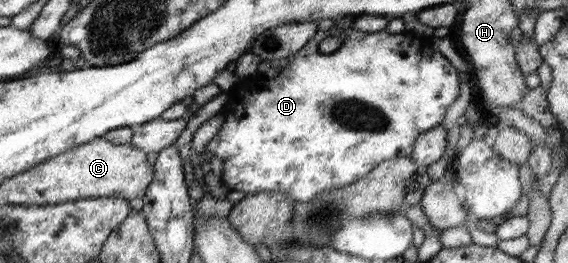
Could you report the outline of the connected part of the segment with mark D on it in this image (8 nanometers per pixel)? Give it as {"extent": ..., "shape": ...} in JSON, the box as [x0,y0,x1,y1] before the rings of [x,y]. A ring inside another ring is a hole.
{"extent":[206,26,460,201],"shape":[[[335,26],[328,31],[318,30],[317,34],[295,55],[289,57],[288,63],[281,66],[279,70],[277,78],[274,79],[267,78],[260,73],[239,79],[237,85],[229,92],[229,107],[226,107],[227,113],[225,113],[223,125],[219,128],[217,135],[207,144],[206,151],[221,157],[224,161],[220,177],[230,191],[243,191],[245,194],[277,192],[288,195],[291,201],[311,201],[318,193],[340,188],[364,178],[381,162],[406,155],[410,156],[416,137],[442,125],[447,110],[460,95],[460,77],[456,67],[453,67],[453,64],[442,53],[435,50],[428,39],[416,37],[406,32],[391,34],[382,30],[377,33],[363,33],[354,28],[343,30]],[[327,37],[341,37],[343,42],[340,48],[328,54],[321,52],[319,43]]]}

